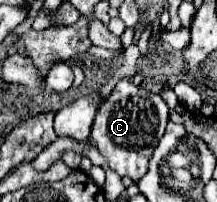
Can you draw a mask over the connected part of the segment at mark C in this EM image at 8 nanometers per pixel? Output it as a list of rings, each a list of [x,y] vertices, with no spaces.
[[[123,78],[113,88],[111,96],[101,104],[93,122],[91,138],[87,138],[83,146],[95,146],[103,154],[111,170],[137,182],[147,172],[147,160],[165,132],[165,126],[169,122],[167,112],[169,108],[159,94],[147,92],[145,88],[135,86],[127,78]]]

